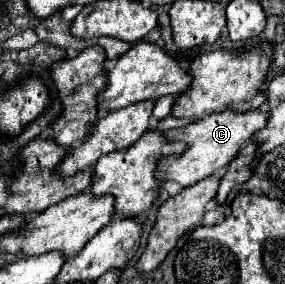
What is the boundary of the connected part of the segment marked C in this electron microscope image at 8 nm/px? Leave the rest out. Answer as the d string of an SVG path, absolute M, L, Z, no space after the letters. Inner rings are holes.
M255 109L255 111L245 111L245 113L221 111L221 113L205 115L205 117L197 119L197 121L193 121L187 127L165 131L165 137L169 141L185 141L189 147L179 157L165 157L159 163L157 179L161 183L165 183L167 179L173 179L181 187L189 187L189 185L193 185L193 183L197 183L197 181L201 181L201 179L205 179L209 175L215 175L219 169L227 167L229 161L233 161L237 157L241 145L251 135L255 135L259 129L263 129L267 125L267 119L269 119L269 113L265 109Z

